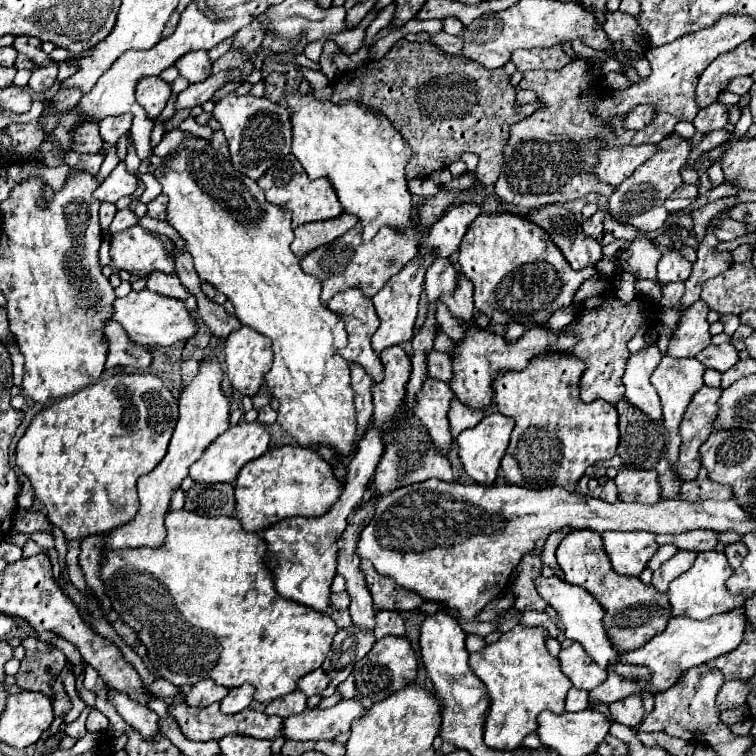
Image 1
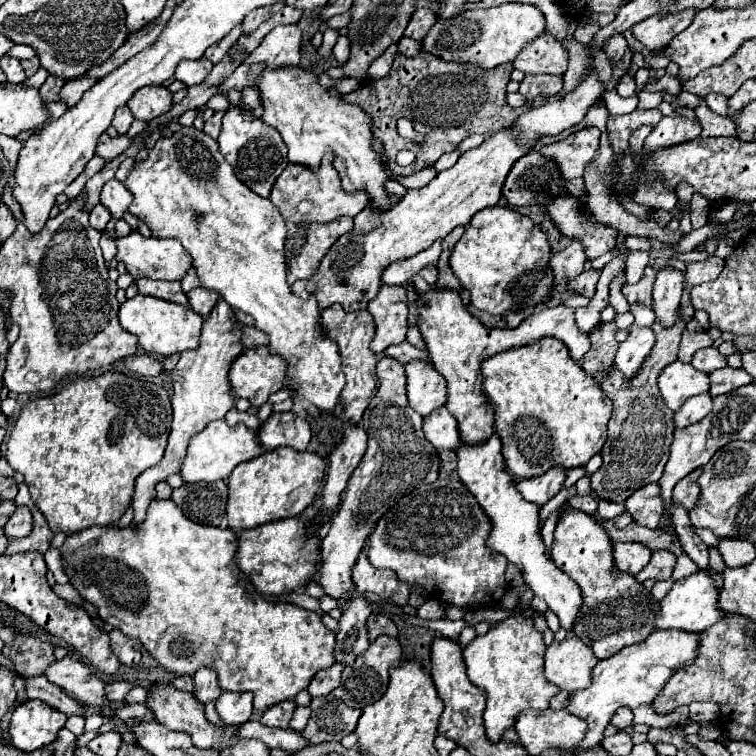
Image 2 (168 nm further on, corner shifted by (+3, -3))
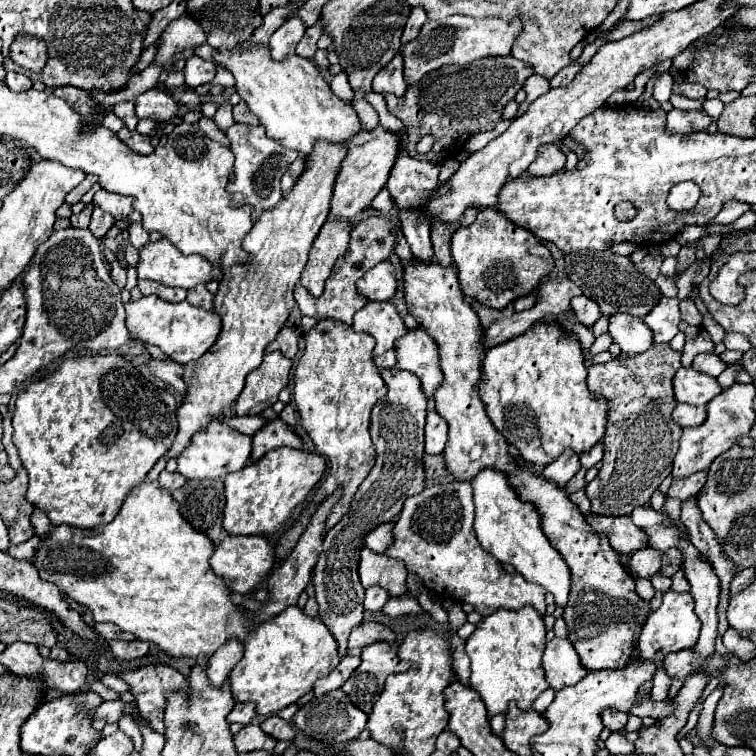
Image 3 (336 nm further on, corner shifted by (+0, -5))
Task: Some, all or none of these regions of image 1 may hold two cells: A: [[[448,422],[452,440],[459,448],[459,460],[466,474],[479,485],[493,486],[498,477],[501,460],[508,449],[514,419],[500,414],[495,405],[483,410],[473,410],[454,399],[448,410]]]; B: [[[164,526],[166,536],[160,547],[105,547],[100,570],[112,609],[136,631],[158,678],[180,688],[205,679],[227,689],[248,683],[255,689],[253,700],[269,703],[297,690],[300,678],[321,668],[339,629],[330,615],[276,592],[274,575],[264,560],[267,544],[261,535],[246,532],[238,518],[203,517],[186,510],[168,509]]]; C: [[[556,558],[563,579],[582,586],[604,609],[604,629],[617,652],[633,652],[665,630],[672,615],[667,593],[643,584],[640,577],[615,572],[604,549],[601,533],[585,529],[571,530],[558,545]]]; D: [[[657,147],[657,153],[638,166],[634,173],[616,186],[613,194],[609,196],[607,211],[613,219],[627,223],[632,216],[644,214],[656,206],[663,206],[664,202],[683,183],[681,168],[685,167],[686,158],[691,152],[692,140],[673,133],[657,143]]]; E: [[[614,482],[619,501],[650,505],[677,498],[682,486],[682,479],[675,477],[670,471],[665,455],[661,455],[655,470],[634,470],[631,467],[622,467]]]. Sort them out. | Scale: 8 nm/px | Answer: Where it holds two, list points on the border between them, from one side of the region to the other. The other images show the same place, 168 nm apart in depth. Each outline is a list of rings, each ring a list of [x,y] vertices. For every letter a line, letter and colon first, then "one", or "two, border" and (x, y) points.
A: two, border (495, 410), (484, 415), (472, 427), (464, 429), (455, 441)
B: one
C: one
D: one
E: two, border (655, 470), (658, 475), (657, 480), (663, 499)

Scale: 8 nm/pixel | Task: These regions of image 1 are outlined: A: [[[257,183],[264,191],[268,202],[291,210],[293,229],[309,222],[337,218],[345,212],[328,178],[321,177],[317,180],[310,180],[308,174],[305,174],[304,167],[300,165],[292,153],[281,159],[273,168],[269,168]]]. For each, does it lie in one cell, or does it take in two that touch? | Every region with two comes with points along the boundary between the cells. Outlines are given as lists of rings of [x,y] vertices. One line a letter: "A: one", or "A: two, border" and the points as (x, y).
A: one

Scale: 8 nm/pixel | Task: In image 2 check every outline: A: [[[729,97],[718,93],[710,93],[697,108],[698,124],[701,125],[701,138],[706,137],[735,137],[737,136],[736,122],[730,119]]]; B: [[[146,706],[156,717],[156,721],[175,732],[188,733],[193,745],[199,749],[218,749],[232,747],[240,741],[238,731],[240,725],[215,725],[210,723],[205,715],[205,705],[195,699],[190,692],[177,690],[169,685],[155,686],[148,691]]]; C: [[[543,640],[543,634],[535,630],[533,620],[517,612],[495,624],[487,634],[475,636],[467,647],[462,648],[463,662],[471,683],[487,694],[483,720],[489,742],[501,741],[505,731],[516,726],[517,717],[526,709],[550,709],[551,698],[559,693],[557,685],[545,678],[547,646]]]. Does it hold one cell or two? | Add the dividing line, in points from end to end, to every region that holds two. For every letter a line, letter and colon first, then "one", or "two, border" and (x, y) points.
A: two, border (704, 99), (706, 105), (711, 110), (729, 117)
B: one
C: one

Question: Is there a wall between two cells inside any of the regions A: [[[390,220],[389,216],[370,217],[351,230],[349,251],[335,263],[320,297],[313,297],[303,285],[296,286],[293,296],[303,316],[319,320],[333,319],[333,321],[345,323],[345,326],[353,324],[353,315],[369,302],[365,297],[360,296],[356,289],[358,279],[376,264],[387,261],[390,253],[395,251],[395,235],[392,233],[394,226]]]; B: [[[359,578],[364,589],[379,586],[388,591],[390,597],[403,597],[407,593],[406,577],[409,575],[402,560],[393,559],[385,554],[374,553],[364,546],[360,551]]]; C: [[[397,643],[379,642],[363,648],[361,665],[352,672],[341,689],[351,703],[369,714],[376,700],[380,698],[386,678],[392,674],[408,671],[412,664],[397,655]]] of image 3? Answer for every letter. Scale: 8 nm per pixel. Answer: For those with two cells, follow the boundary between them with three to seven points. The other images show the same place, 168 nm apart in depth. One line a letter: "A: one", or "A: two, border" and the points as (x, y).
A: one
B: one
C: one

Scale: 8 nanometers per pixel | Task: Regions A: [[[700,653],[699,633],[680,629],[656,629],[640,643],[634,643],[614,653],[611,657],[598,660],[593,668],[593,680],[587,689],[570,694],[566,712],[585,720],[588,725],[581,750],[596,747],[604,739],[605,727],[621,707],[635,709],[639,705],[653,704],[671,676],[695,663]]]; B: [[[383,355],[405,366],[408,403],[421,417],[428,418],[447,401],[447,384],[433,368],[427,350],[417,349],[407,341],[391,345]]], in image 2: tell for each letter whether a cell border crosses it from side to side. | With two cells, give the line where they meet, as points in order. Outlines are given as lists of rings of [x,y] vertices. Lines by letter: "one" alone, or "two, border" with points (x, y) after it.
A: one
B: two, border (430, 363), (411, 360), (405, 366)

